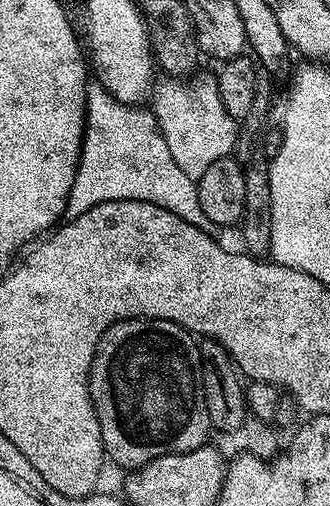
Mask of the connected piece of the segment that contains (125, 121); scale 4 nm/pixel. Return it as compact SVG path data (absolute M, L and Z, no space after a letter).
M97 82L86 86L86 130L82 133L82 153L78 159L76 178L68 194L64 213L66 220L80 218L92 206L113 200L143 200L164 210L172 210L184 222L203 228L217 237L220 225L207 220L200 210L200 194L195 177L176 166L168 142L156 122L153 111L146 106L120 104Z

